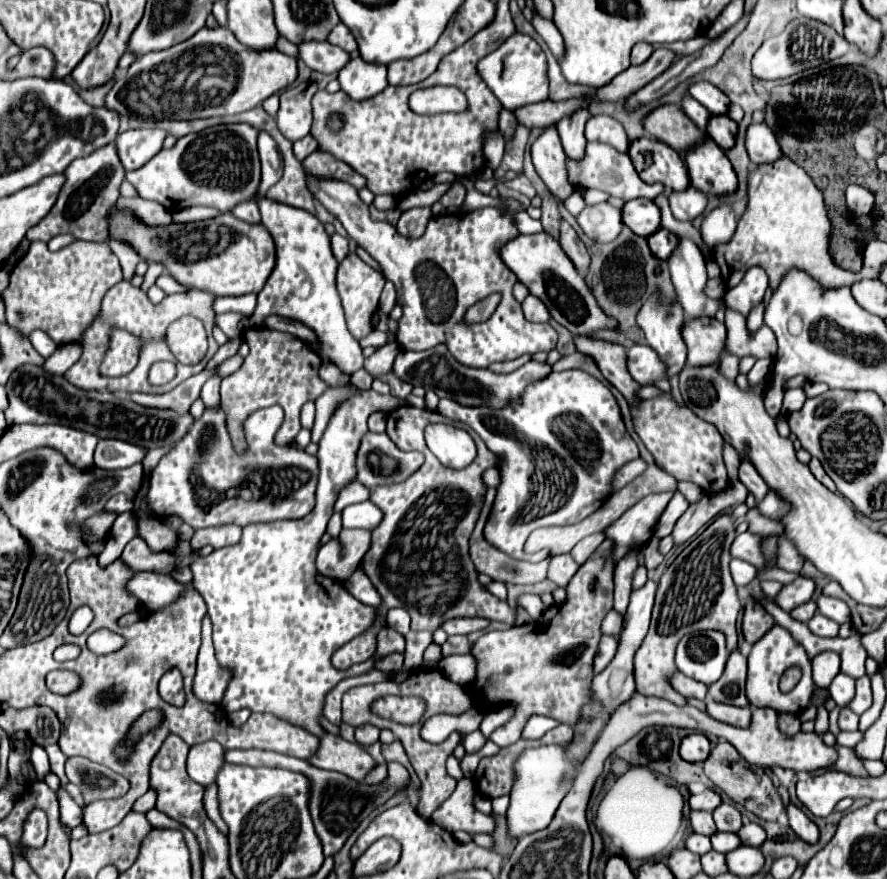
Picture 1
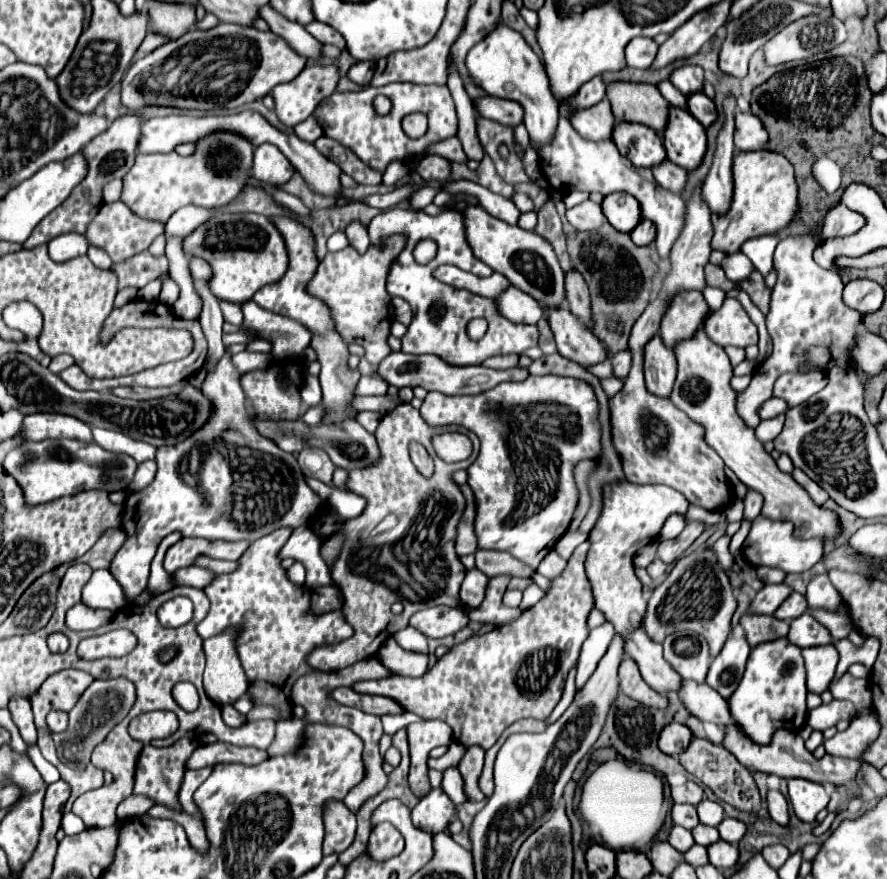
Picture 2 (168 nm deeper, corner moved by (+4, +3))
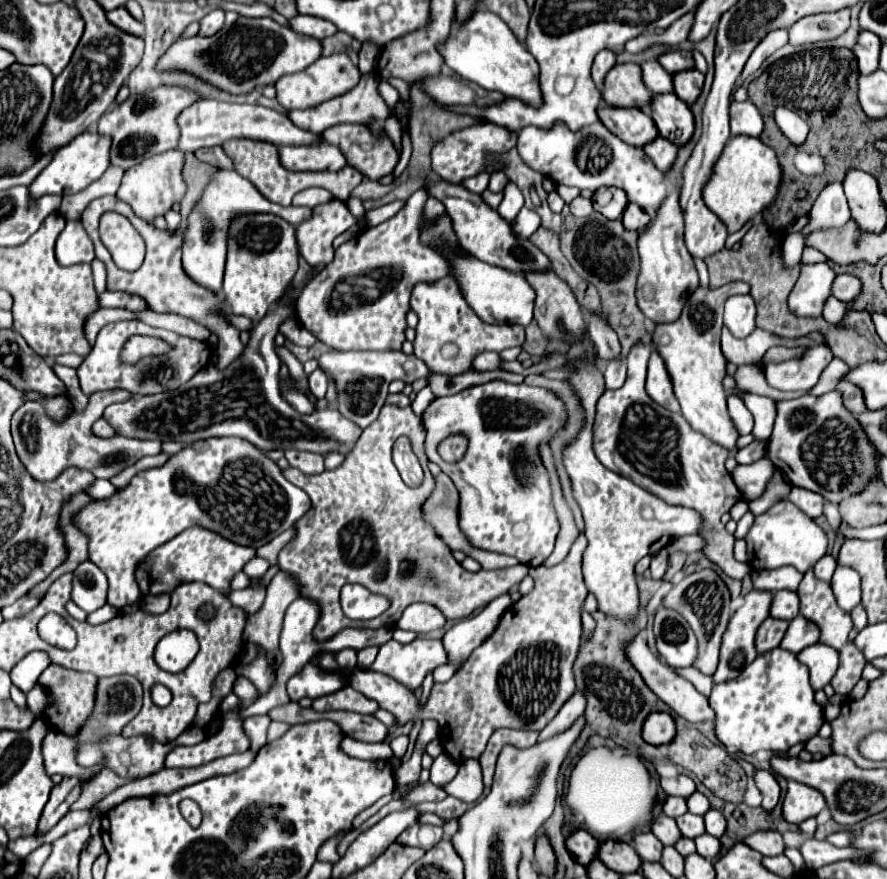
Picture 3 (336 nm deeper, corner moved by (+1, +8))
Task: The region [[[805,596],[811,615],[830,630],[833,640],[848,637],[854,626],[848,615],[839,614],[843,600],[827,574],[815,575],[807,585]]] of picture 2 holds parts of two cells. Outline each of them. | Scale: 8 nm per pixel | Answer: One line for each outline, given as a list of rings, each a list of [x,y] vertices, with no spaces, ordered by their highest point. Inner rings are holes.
[[[827,574],[815,575],[807,585],[805,596],[809,608],[813,610],[822,608],[826,612],[839,613],[840,604],[843,603]]]
[[[822,608],[810,609],[810,612],[817,621],[830,630],[833,640],[847,638],[854,627],[848,615],[841,616],[839,613],[826,612]]]

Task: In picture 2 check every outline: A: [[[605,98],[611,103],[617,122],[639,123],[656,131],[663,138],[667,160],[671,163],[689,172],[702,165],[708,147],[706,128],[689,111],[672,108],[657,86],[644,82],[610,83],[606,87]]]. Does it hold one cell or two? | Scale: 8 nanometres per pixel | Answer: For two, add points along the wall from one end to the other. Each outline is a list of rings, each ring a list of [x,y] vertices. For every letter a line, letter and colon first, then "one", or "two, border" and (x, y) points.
A: two, border (670, 106), (670, 115), (666, 128), (662, 132), (663, 137)

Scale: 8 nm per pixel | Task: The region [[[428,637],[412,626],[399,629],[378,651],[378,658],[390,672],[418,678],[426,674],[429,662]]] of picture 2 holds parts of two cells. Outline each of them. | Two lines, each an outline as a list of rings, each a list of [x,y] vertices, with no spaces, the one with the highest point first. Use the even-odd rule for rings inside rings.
[[[412,626],[397,630],[393,638],[404,650],[429,654],[428,637]]]
[[[393,637],[378,651],[378,658],[390,672],[403,677],[418,678],[428,671],[429,655],[402,649]]]

